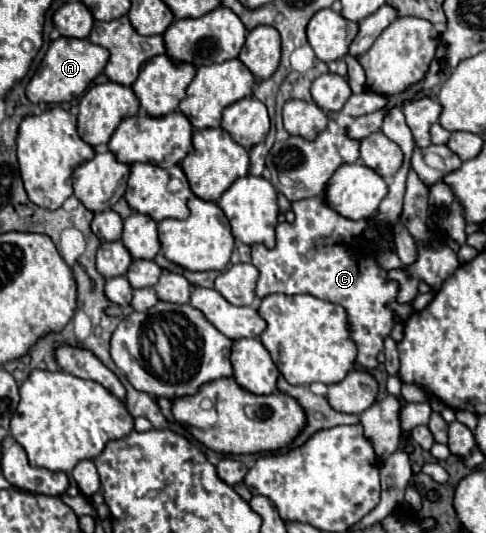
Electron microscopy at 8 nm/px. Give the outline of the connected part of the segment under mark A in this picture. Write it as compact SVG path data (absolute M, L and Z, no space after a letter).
M59 37L51 43L47 49L37 73L27 85L27 99L31 103L65 103L73 101L75 97L81 97L89 83L103 71L105 63L109 59L109 51L91 43L89 39L69 39Z

